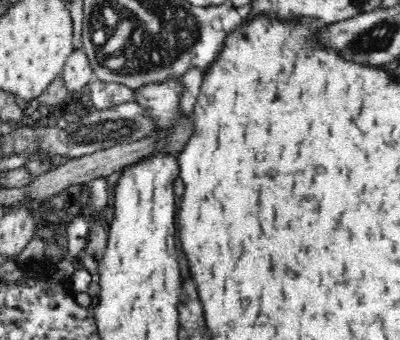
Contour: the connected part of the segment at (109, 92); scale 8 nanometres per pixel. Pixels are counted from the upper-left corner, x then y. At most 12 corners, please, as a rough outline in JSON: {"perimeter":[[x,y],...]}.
{"perimeter":[[93,76],[85,98],[96,109],[134,100],[132,89]]}

